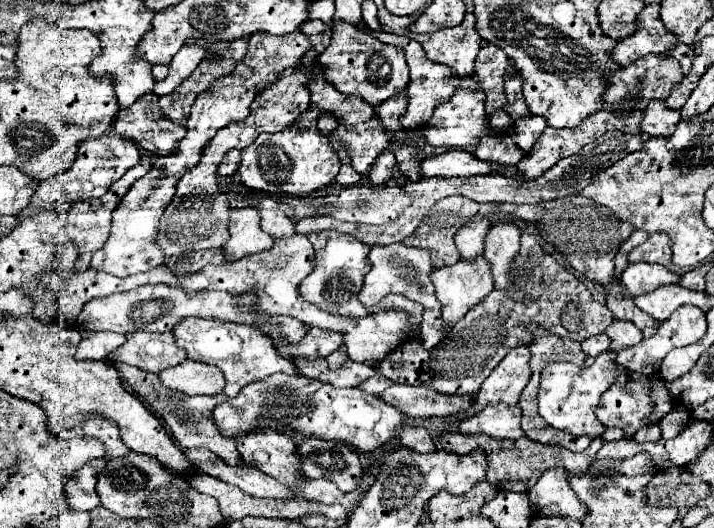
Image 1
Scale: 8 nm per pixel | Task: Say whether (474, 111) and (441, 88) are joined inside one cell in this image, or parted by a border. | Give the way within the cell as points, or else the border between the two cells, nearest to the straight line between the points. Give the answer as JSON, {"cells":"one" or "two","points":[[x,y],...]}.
{"cells":"two","points":[[419,130],[426,126],[426,123],[432,118],[436,107],[452,99],[460,87],[470,91],[479,90]]}

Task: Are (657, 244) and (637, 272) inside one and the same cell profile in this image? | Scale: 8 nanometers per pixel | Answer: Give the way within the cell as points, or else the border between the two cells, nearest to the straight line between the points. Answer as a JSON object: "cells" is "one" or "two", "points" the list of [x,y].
{"cells":"two","points":[[630,262],[646,262],[649,264],[663,265],[664,267],[666,267],[666,269],[669,269],[674,273],[681,274]]}

